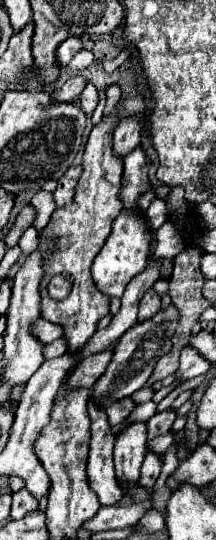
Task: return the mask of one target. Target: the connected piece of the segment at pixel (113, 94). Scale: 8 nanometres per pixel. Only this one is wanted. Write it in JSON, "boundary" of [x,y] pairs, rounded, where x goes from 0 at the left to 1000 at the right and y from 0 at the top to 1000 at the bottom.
{"boundary":[[[528,156],[500,161],[491,169],[495,191],[477,206],[477,213],[505,213],[532,200],[537,193],[556,185],[560,165],[546,157]]]}

